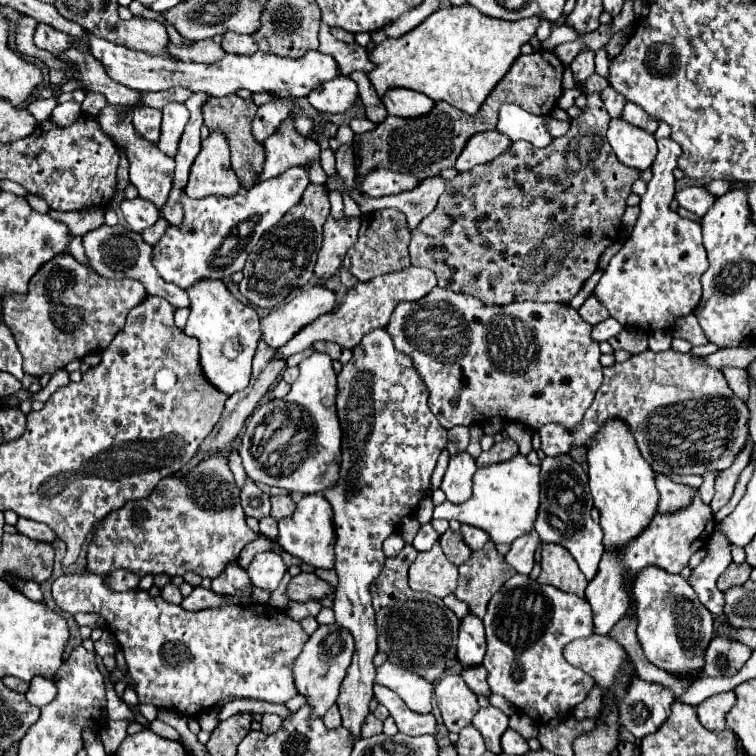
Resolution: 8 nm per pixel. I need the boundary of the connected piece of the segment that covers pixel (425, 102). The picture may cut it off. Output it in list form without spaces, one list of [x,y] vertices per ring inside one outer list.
[[[388,89],[382,97],[382,103],[388,111],[388,115],[396,117],[420,117],[432,109],[434,101],[418,91],[412,89]]]

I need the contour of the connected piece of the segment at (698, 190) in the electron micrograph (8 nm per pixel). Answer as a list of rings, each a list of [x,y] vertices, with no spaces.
[[[684,187],[676,193],[676,199],[678,199],[680,207],[692,211],[698,217],[704,217],[706,211],[714,205],[716,195],[708,193],[706,187]]]

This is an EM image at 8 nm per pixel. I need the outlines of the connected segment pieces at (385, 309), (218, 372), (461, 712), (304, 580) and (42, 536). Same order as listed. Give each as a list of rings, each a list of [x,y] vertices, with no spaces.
[[[410,267],[400,273],[374,277],[368,283],[358,283],[354,289],[346,293],[346,297],[340,301],[336,311],[324,317],[318,317],[318,321],[314,321],[312,325],[306,325],[300,333],[296,333],[296,337],[292,337],[284,347],[280,347],[278,357],[288,359],[290,355],[312,347],[316,341],[334,341],[346,349],[354,349],[366,333],[388,325],[394,305],[398,305],[400,301],[416,301],[428,295],[436,287],[436,283],[438,283],[436,275],[430,269],[422,269],[422,267]]]
[[[198,279],[186,289],[190,297],[190,317],[184,327],[190,337],[200,341],[200,363],[208,381],[222,393],[236,393],[246,389],[252,375],[252,359],[260,341],[260,317],[252,305],[238,301],[224,281]]]
[[[444,675],[434,689],[442,721],[448,731],[460,733],[472,723],[474,713],[480,709],[476,695],[460,675]]]
[[[300,573],[300,575],[292,577],[292,581],[288,585],[288,597],[292,601],[300,601],[300,603],[306,603],[310,599],[322,601],[324,597],[330,597],[332,593],[334,593],[332,585],[314,573]]]
[[[24,517],[18,519],[16,529],[18,529],[20,533],[24,533],[26,537],[36,539],[36,541],[48,541],[48,543],[52,543],[52,541],[56,539],[54,531],[52,531],[48,525],[38,523],[38,521],[30,521],[30,519],[24,519]]]

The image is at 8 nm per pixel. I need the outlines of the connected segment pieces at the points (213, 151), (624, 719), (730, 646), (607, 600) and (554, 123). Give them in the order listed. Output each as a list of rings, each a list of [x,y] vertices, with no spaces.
[[[210,133],[210,137],[202,141],[202,149],[200,149],[200,153],[198,153],[198,157],[196,157],[194,165],[192,165],[190,179],[188,179],[188,185],[186,185],[186,195],[190,199],[204,199],[208,195],[234,197],[238,191],[240,191],[240,181],[232,173],[232,167],[230,167],[228,143],[226,143],[222,133]]]
[[[640,677],[630,679],[624,697],[618,701],[618,721],[636,739],[654,733],[668,717],[674,695],[670,689],[646,683]]]
[[[714,637],[704,655],[704,673],[710,677],[734,677],[750,659],[752,649],[722,637]]]
[[[694,489],[694,499],[684,509],[672,513],[656,513],[644,529],[644,533],[640,533],[622,547],[604,551],[598,573],[586,587],[586,599],[592,605],[596,617],[596,633],[606,635],[612,629],[612,625],[630,611],[632,599],[628,595],[630,589],[624,585],[624,567],[628,567],[628,585],[632,585],[636,573],[644,565],[660,565],[668,573],[680,573],[688,565],[690,557],[702,547],[706,547],[710,535],[714,533],[714,525],[714,513],[710,505],[706,505],[700,499],[700,491]]]
[[[550,119],[550,121],[548,121],[548,129],[550,129],[552,137],[562,137],[562,135],[568,131],[570,121],[572,121],[572,119],[566,119],[566,121],[560,121],[560,119]]]

